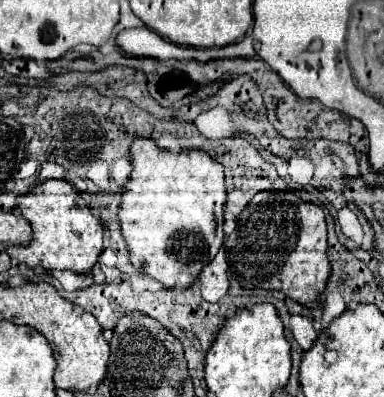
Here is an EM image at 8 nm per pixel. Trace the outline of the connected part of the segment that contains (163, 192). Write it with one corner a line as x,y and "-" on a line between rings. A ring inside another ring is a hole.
138,138
130,146
132,152
132,176
124,186
124,200
120,204
120,226
130,250
130,262
136,270
156,278
166,288
190,288
200,276
202,268
218,254
220,244
216,240
216,228
224,224
224,168
210,154
202,150
190,150
188,154
174,154
162,150
154,140

